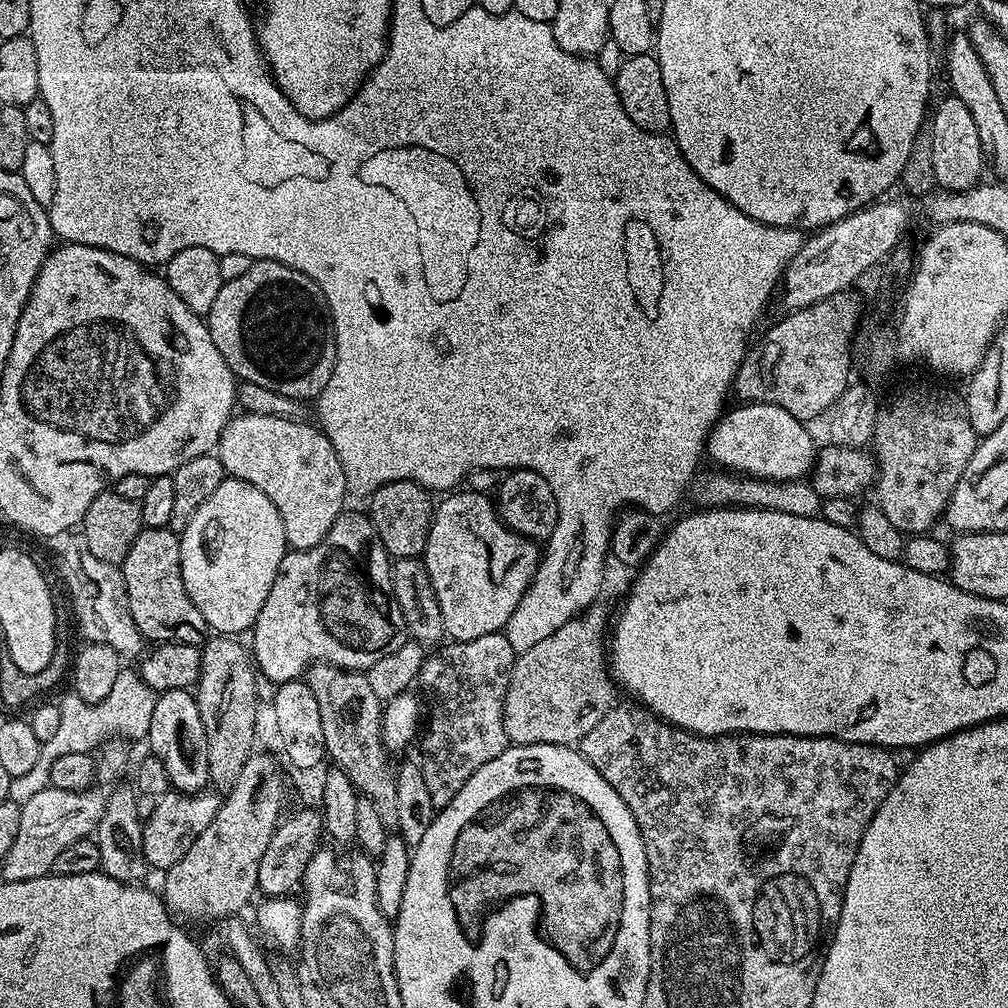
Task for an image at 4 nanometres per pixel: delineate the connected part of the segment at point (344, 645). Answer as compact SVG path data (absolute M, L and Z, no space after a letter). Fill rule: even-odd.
M341 512L318 546L290 550L278 566L278 578L274 578L274 586L270 586L270 594L266 594L256 624L250 629L250 652L255 667L259 675L276 686L287 680L301 679L315 663L367 670L378 662L378 658L394 654L394 650L409 639L402 610L398 610L398 602L392 596L392 566L388 551L378 538L372 517L360 512Z

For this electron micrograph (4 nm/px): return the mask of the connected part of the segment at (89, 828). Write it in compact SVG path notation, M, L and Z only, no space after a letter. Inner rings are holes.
M93 786L86 789L85 792L71 792L70 790L58 790L54 787L47 787L40 794L35 794L30 802L21 804L22 822L18 829L18 835L14 841L14 846L2 857L4 864L3 879L7 882L26 882L30 878L42 878L52 872L54 858L79 840L87 840L93 835L98 826L98 822L104 813L104 807L108 801L108 792L100 789L100 786Z

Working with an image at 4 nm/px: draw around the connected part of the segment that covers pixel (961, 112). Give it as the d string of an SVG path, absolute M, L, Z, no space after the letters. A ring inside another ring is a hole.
M951 94L945 96L945 100L937 106L936 113L934 108L930 116L933 174L935 183L941 189L961 192L981 183L980 171L985 171L986 161L982 142L978 138L978 126L974 126L974 118L970 118L970 110L966 110L966 102Z

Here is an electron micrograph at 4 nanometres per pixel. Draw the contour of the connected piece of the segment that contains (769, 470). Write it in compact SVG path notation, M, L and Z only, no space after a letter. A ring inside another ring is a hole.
M744 402L736 407L740 408L733 412L732 409L725 411L708 435L706 456L716 463L717 469L741 476L756 476L759 480L799 480L813 471L818 459L818 444L812 441L811 434L804 429L807 428L805 421L794 418L794 414L786 414L782 406L773 404Z

